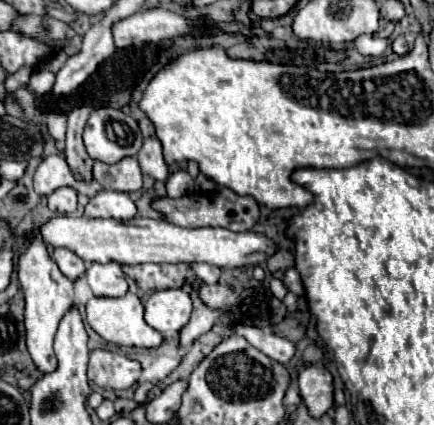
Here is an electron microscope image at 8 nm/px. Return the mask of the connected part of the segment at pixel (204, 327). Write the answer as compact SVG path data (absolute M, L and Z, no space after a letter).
M184 287L184 291L188 291L188 293L192 295L194 311L192 311L190 321L180 329L180 335L178 335L178 347L180 347L180 349L190 347L200 335L204 335L206 331L210 331L210 327L212 327L212 325L216 323L216 319L218 319L218 311L210 311L210 309L198 299L198 295L194 295L194 291L190 291L190 287Z

